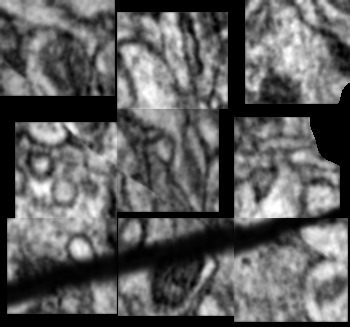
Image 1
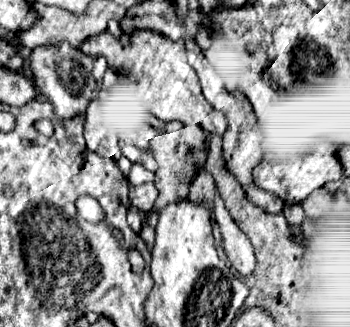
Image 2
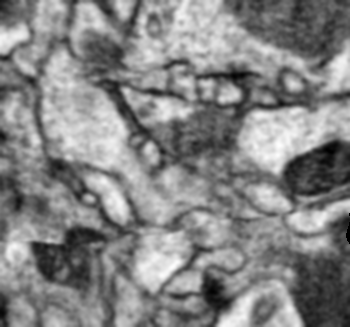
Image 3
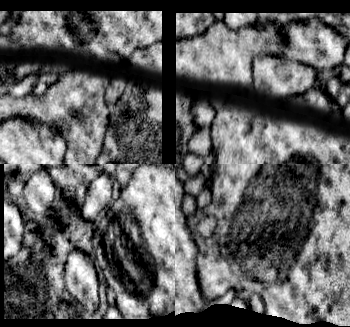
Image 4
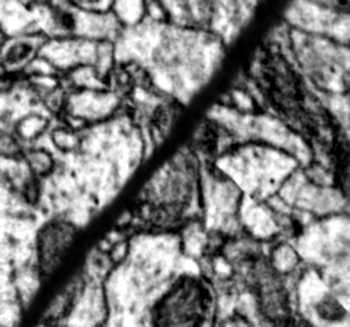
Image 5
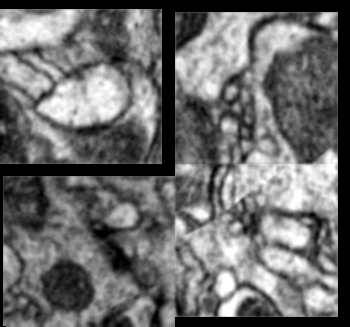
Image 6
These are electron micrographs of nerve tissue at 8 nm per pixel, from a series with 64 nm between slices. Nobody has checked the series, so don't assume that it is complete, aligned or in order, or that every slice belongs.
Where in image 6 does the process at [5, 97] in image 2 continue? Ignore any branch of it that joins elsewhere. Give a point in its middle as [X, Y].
[286, 230]

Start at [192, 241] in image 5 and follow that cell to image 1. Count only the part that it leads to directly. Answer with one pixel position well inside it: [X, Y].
[188, 223]

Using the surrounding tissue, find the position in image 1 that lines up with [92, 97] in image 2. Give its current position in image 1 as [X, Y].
[82, 86]

